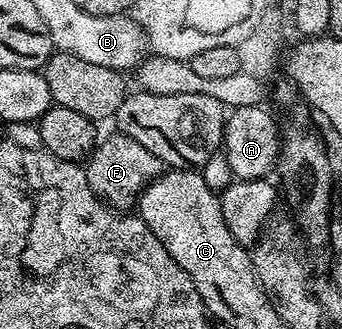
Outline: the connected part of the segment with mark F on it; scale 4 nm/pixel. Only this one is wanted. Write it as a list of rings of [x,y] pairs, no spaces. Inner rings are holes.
[[[114,132],[113,135],[107,139],[102,138],[96,147],[94,147],[92,154],[85,163],[85,176],[87,177],[88,187],[92,189],[99,198],[104,200],[114,210],[127,211],[130,210],[144,191],[146,184],[155,180],[163,171],[163,164],[149,149],[144,148],[135,141],[134,138],[127,137],[121,132]]]

